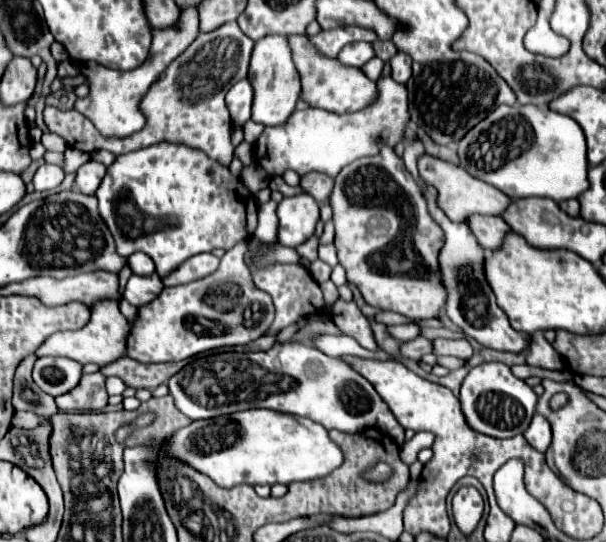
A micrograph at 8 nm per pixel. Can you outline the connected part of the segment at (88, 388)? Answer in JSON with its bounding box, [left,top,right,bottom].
[55,373,107,413]

